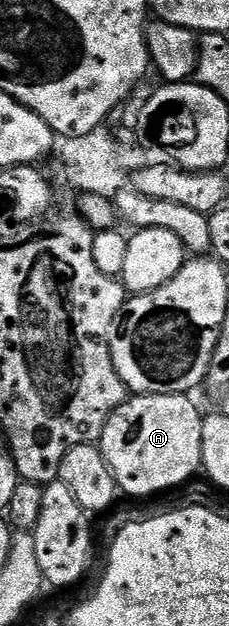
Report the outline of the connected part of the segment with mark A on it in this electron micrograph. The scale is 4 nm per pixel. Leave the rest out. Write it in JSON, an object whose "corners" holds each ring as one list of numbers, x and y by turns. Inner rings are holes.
{"corners":[[138,394,126,400,126,402,105,421,105,427,101,433,99,449,101,455,107,460,107,464,115,476,122,495,130,494,133,498,145,498,148,494,159,493,160,490,173,490,176,486,183,485,196,470,200,471,202,469,201,449,203,448,203,424,201,423,201,419,203,414,202,411,197,411,197,406,191,399,192,397,190,397,189,394]]}

